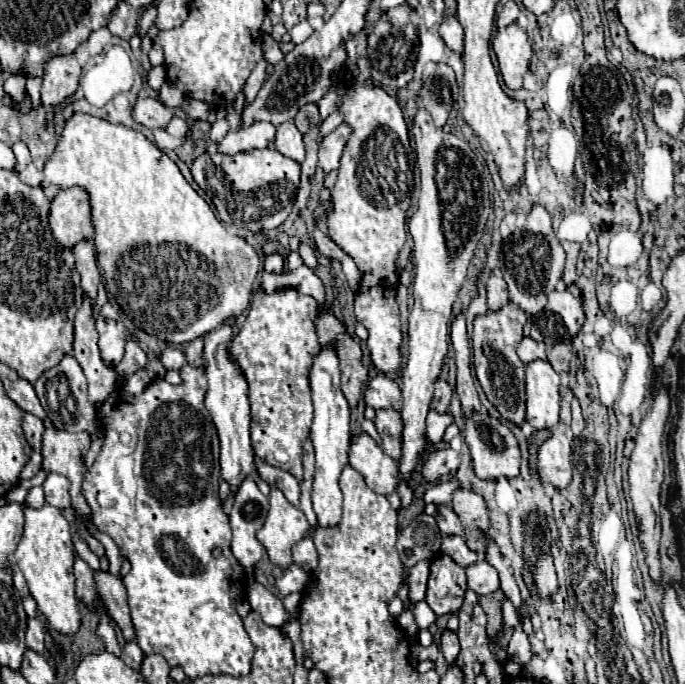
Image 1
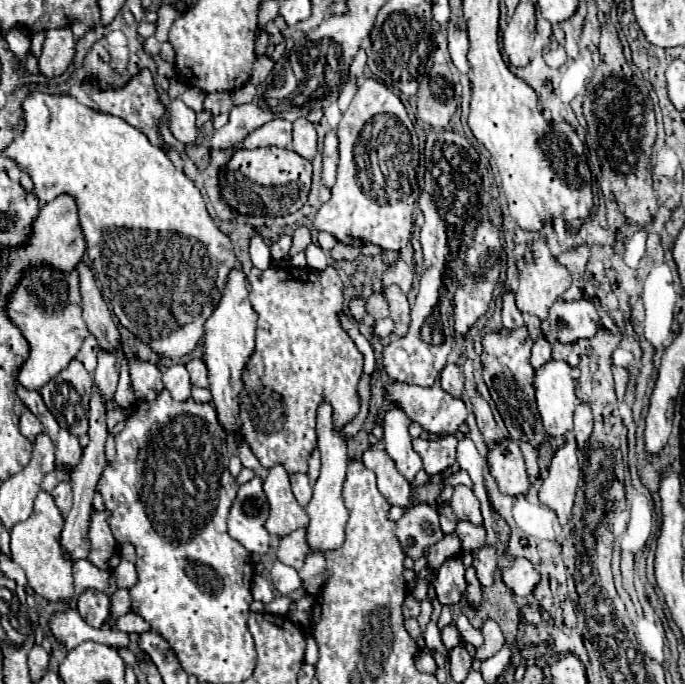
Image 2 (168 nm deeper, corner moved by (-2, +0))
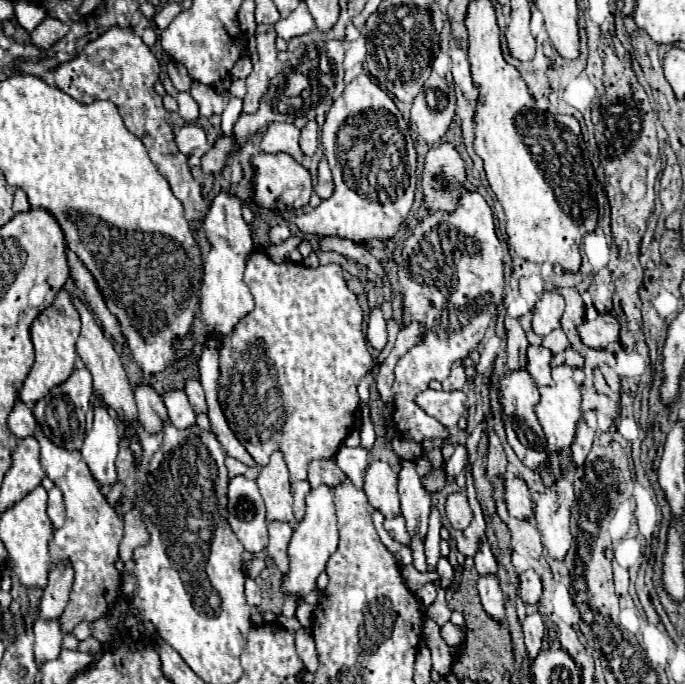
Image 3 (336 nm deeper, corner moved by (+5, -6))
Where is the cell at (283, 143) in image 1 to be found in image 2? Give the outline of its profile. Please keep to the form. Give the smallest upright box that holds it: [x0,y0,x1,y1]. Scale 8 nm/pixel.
[293,118,317,160]

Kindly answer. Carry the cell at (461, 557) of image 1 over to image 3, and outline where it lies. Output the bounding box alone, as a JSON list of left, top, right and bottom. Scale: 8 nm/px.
[478,578,506,622]

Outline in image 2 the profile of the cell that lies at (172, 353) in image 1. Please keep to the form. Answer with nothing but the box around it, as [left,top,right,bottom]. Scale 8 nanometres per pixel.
[163,364,191,400]

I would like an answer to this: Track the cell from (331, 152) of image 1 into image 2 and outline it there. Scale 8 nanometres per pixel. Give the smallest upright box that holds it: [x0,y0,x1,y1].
[323,130,339,188]

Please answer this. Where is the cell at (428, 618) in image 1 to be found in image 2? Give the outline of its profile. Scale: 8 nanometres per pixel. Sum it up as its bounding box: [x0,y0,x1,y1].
[425,620,443,652]

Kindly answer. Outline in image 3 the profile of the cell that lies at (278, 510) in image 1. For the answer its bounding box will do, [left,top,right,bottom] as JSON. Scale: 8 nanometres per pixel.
[258,452,296,526]

